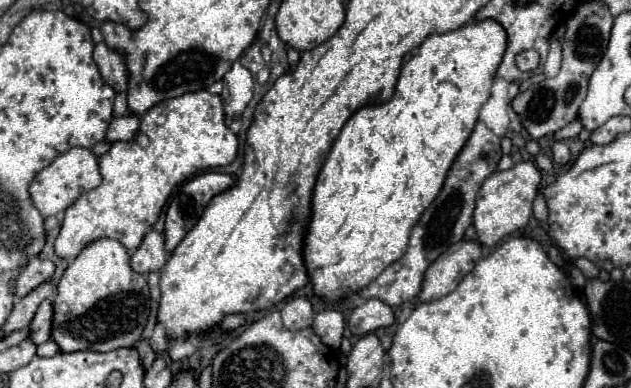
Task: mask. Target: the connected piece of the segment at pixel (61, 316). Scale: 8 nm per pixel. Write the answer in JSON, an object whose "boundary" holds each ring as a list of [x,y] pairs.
{"boundary":[[[101,238],[83,248],[83,252],[69,264],[59,282],[59,294],[53,308],[51,338],[59,344],[61,352],[109,352],[131,348],[147,324],[149,286],[145,276],[131,268],[127,248],[117,240]]]}

